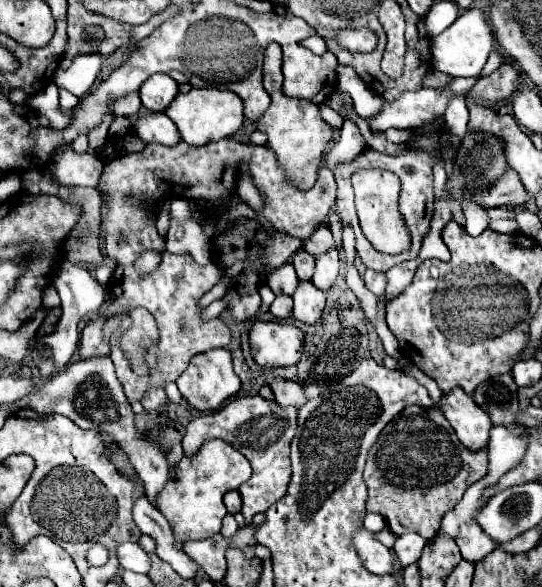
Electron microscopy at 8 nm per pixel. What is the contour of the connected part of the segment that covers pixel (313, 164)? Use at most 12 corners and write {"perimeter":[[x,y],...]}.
{"perimeter":[[282,50],[264,51],[272,97],[258,131],[292,187],[312,187],[334,131],[318,105],[288,99]]}

